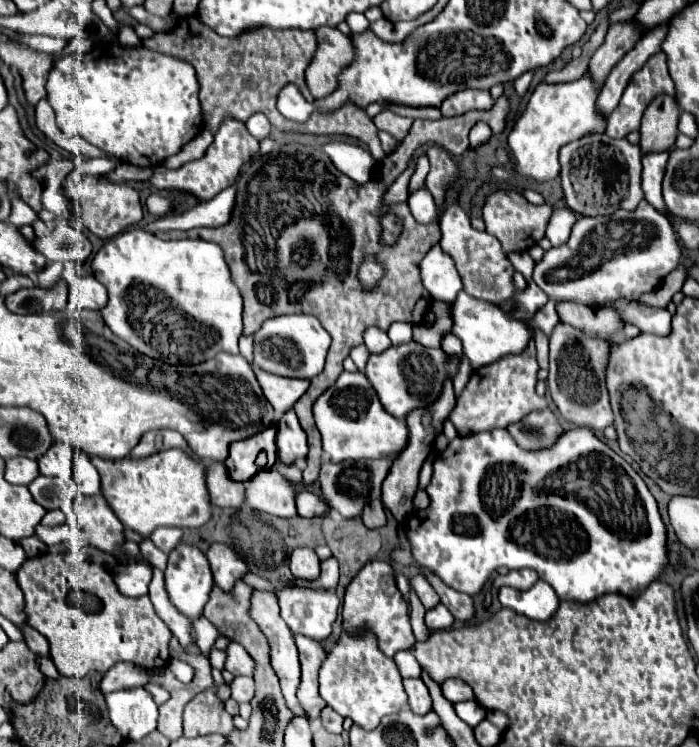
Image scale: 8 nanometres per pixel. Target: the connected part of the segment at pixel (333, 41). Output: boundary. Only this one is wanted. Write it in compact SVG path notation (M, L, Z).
M317 28L319 48L307 67L307 84L315 98L329 96L337 90L337 76L355 58L353 38L337 28Z

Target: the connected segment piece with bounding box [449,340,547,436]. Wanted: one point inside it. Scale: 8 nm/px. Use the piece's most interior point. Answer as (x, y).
(502, 393)

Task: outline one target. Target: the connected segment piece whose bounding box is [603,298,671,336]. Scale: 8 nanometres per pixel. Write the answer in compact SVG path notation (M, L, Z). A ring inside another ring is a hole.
M611 300L609 304L605 302L603 308L613 308L623 324L635 324L641 332L657 334L657 336L667 336L671 332L671 314L667 308L657 308L657 306L647 306L637 300Z

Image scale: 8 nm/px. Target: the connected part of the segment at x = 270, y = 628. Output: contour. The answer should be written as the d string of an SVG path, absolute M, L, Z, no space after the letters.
M255 590L253 594L253 620L257 620L259 628L265 632L267 640L269 640L269 646L271 646L271 664L273 664L273 670L281 682L281 690L283 690L283 696L285 696L285 702L287 706L293 710L293 714L301 716L305 712L301 712L301 706L297 704L297 696L295 696L295 690L297 690L297 680L301 676L301 670L299 670L299 656L297 656L297 646L295 646L295 640L293 640L293 632L289 630L289 626L285 624L285 620L279 616L279 608L277 608L277 598L273 598L273 594L269 592L259 592Z

